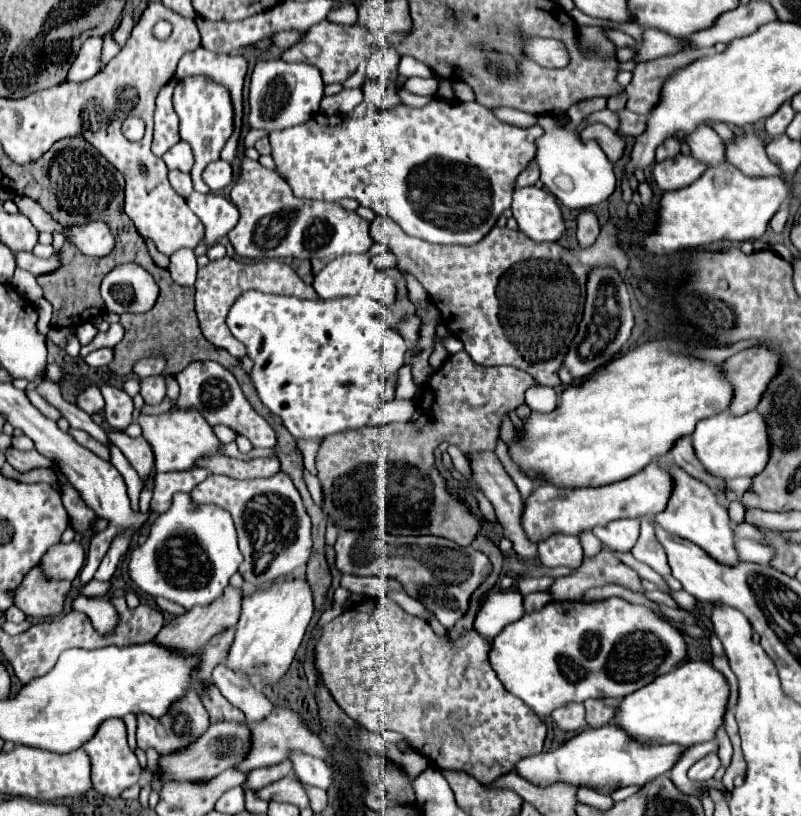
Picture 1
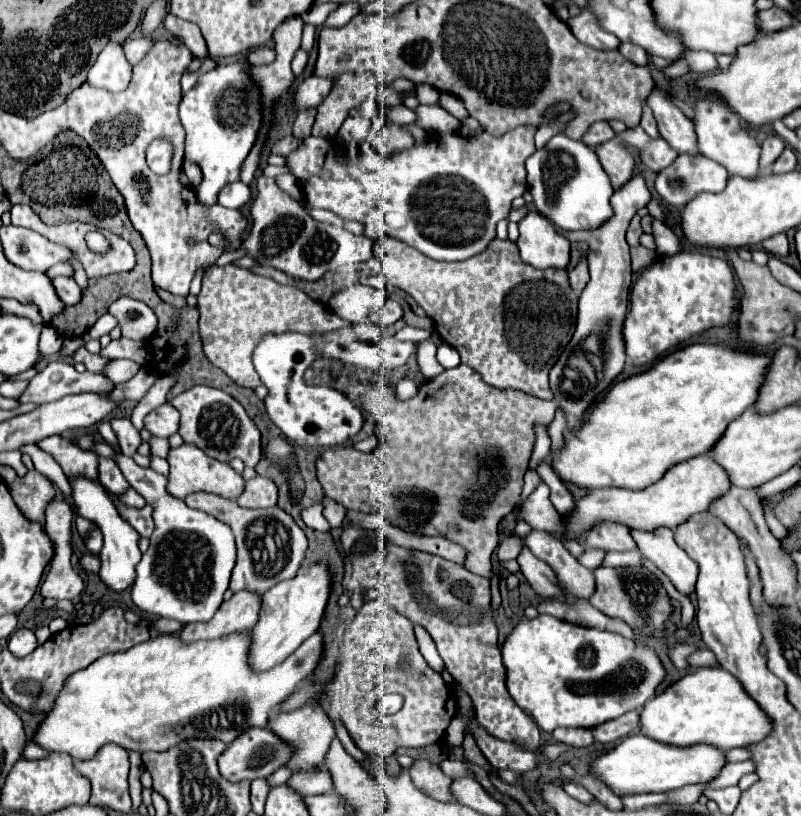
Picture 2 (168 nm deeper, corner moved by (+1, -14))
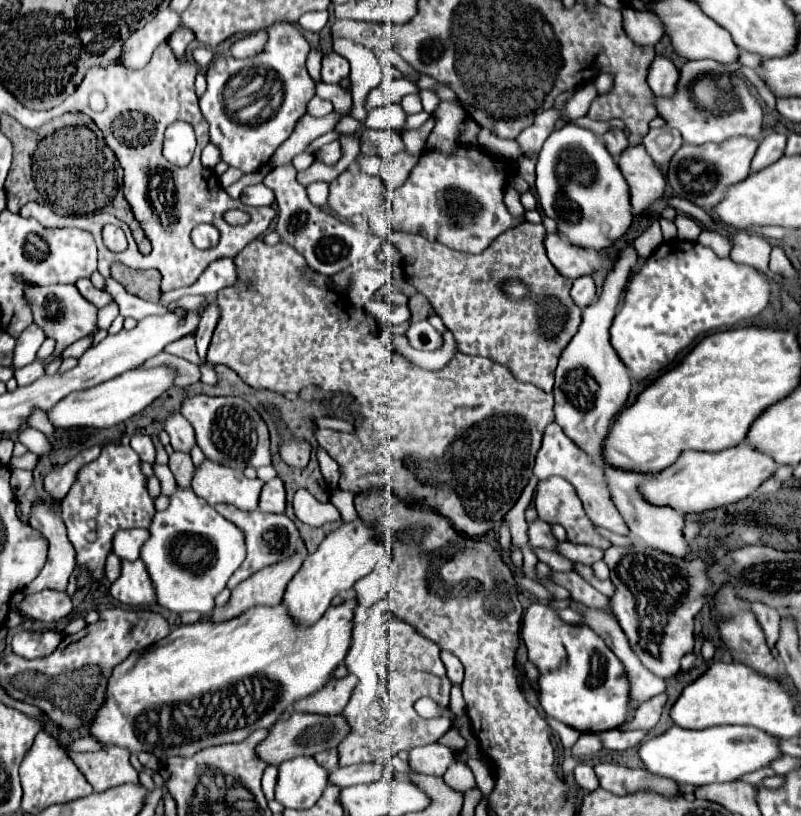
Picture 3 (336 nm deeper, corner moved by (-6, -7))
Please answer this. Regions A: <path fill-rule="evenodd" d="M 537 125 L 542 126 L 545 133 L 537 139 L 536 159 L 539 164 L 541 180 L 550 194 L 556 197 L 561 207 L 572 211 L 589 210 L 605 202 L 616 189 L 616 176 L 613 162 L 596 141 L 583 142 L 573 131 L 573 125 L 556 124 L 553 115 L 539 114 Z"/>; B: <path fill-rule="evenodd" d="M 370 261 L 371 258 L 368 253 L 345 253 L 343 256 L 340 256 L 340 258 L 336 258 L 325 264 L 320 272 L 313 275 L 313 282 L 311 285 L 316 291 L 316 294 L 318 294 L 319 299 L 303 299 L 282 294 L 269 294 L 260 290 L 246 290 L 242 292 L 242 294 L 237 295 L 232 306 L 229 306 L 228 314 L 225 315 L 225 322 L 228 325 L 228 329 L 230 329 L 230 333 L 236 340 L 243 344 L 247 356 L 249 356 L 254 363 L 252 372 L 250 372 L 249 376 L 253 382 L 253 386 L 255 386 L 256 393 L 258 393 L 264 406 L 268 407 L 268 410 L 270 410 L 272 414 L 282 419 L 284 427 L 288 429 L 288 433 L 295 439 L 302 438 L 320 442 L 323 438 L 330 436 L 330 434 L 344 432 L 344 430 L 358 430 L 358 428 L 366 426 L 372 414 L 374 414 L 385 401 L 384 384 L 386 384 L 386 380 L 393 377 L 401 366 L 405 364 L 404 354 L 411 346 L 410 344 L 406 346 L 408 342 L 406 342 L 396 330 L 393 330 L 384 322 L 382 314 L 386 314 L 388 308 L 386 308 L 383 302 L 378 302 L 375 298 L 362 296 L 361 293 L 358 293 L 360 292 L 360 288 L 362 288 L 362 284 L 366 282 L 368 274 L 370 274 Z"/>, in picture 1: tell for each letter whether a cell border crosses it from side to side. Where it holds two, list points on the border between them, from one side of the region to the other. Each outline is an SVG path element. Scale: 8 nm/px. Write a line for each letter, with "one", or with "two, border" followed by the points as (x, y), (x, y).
A: one
B: two, border (359, 293), (339, 296), (319, 299)

